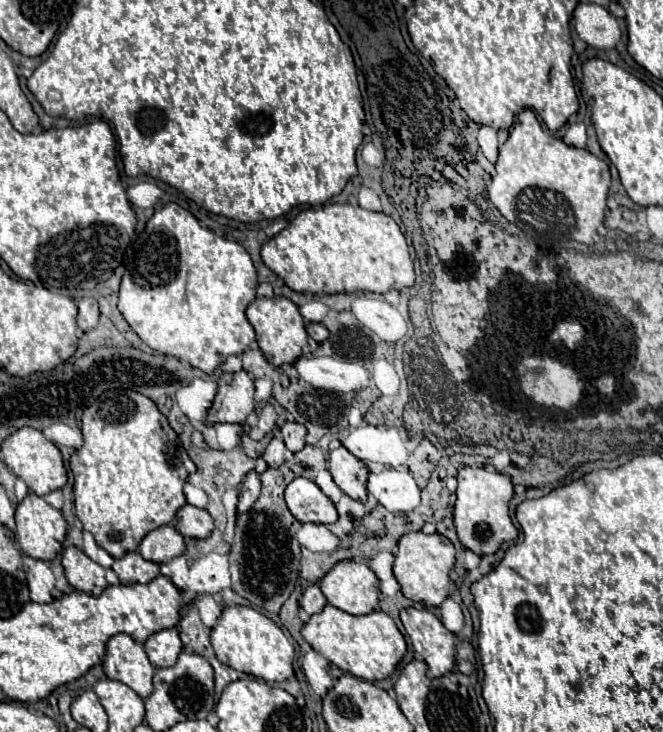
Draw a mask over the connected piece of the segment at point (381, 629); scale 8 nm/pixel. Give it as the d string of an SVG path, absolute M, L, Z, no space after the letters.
M327 604L323 612L313 614L309 618L309 622L301 630L301 636L323 658L367 682L389 678L397 670L397 664L401 662L407 650L403 634L397 630L395 622L381 610L375 610L365 616L353 616Z

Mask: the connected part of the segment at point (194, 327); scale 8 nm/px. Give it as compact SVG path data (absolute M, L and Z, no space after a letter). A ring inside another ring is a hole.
M169 202L155 210L153 218L135 240L133 260L125 268L119 290L119 310L149 348L189 362L205 374L213 374L227 356L243 354L255 340L255 330L245 318L245 310L249 302L255 300L256 290L257 272L245 248L203 228L189 210Z

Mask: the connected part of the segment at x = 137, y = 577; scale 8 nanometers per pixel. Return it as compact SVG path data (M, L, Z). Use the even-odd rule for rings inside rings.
M129 552L123 558L117 558L113 570L119 576L121 584L147 584L159 576L159 566L155 562L143 560L139 552Z

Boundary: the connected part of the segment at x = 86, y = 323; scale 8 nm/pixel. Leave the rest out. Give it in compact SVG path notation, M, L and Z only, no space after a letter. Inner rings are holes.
M81 298L77 300L79 306L79 316L77 316L77 326L81 330L93 330L99 322L99 306L95 302L95 298Z

